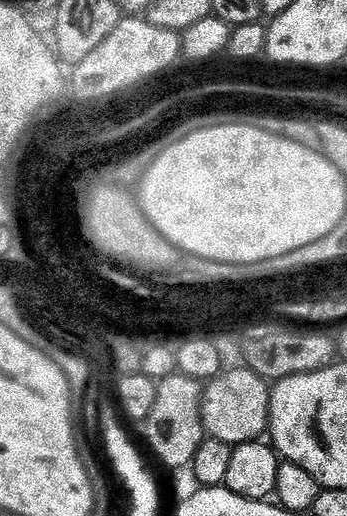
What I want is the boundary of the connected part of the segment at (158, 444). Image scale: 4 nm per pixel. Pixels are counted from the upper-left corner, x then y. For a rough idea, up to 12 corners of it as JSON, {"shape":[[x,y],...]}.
{"shape":[[159,381],[146,444],[194,466],[205,440],[204,386]]}

